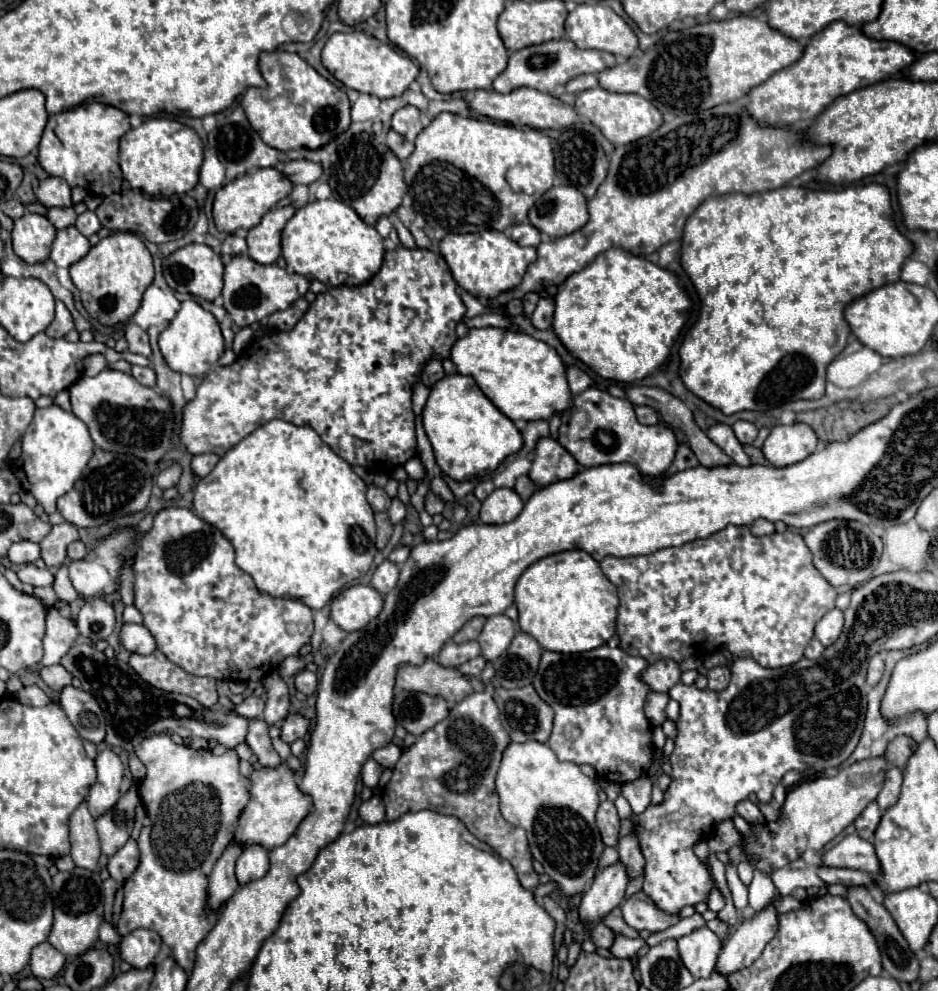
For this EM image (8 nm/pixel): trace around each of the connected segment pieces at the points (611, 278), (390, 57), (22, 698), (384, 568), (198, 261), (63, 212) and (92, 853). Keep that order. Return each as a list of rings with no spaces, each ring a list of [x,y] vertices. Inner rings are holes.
[[[609,248],[607,252],[599,254],[587,268],[571,274],[559,286],[555,296],[553,328],[567,350],[583,360],[599,376],[631,384],[641,382],[669,362],[671,348],[683,332],[691,306],[691,298],[679,286],[679,278],[671,270],[649,262],[647,258],[633,256],[623,248]]]
[[[363,30],[337,32],[329,36],[323,48],[323,66],[347,88],[373,94],[381,100],[401,96],[419,74],[419,66],[411,58],[395,52],[389,44],[383,44],[377,38],[367,36]]]
[[[25,686],[15,696],[19,702],[29,704],[29,706],[45,706],[51,702],[51,698],[39,686]]]
[[[383,560],[377,570],[373,572],[373,578],[371,578],[371,586],[379,592],[379,594],[387,594],[395,588],[397,584],[397,578],[399,578],[399,568],[397,564],[393,564],[391,560]]]
[[[187,244],[163,258],[163,276],[175,292],[199,296],[209,302],[213,302],[223,290],[223,262],[207,244]]]
[[[49,208],[47,218],[49,218],[49,222],[51,222],[57,230],[63,230],[63,228],[67,228],[67,226],[71,226],[71,224],[75,222],[77,214],[75,214],[73,208]]]
[[[83,802],[69,820],[69,840],[71,840],[71,858],[75,866],[95,870],[97,860],[101,856],[99,850],[99,838],[95,832],[93,816],[87,810],[87,804]]]

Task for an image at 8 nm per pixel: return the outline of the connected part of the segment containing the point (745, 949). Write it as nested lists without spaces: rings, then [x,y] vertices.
[[[775,894],[775,898],[759,912],[755,912],[751,918],[743,920],[731,938],[723,944],[717,970],[723,974],[731,974],[739,968],[751,966],[751,962],[763,952],[765,944],[775,936],[777,932],[777,908],[775,904],[781,900],[781,894]]]

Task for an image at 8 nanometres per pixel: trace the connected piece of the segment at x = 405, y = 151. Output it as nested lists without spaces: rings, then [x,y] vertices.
[[[389,132],[387,134],[387,142],[385,142],[387,146],[389,146],[389,150],[403,162],[403,160],[407,160],[409,156],[411,156],[411,152],[413,152],[413,144],[411,142],[407,142],[403,136],[399,136],[397,132]]]

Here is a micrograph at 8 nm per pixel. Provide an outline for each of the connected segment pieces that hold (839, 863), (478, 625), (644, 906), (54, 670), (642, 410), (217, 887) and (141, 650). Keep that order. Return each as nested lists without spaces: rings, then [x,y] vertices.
[[[857,834],[845,836],[835,848],[823,854],[821,862],[825,866],[837,866],[837,868],[855,868],[865,870],[873,876],[881,874],[881,864],[877,860],[875,848],[871,842],[859,838]]]
[[[475,616],[473,620],[469,620],[451,640],[453,642],[467,642],[467,640],[475,640],[477,636],[479,636],[479,632],[481,632],[481,628],[483,628],[483,624],[485,624],[485,618],[483,616]]]
[[[637,892],[631,898],[623,900],[621,910],[623,910],[625,922],[635,930],[659,932],[659,930],[667,930],[669,926],[673,926],[681,920],[679,914],[661,912],[657,908],[657,904],[653,904],[653,900],[649,900],[649,896],[645,896],[645,892]]]
[[[61,664],[55,666],[43,666],[39,670],[39,676],[45,680],[45,684],[53,690],[59,692],[63,686],[69,686],[73,676],[69,676],[69,672],[65,672],[65,668],[61,668]]]
[[[637,406],[635,414],[637,414],[637,418],[639,418],[641,424],[657,424],[659,422],[657,412],[653,408],[649,408],[649,406]]]
[[[231,842],[221,858],[217,860],[211,876],[209,876],[209,906],[217,910],[225,900],[229,900],[235,890],[239,888],[239,882],[235,878],[235,862],[241,854],[243,846],[237,842]]]
[[[125,624],[121,628],[121,644],[137,654],[149,654],[157,648],[153,634],[143,624]]]

